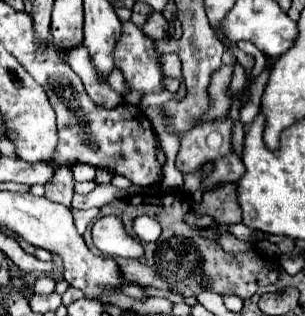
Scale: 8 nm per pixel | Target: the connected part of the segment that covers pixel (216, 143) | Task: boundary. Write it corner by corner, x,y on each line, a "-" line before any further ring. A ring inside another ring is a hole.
226,117
214,123
202,123
192,131
180,133
180,153
176,167
182,173
196,171
206,161
214,161
232,151
232,119

